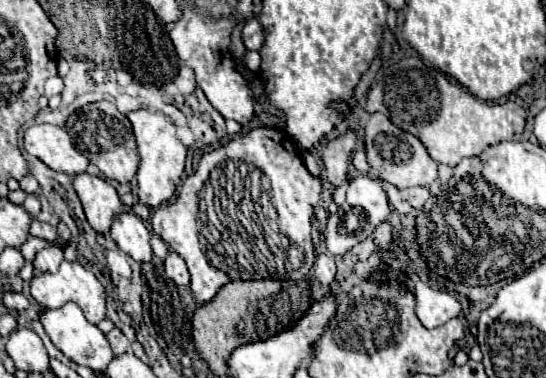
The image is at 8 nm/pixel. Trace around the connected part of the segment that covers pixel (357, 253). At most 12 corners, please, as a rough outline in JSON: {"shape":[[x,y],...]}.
{"shape":[[371,240],[359,242],[351,248],[351,254],[365,262],[373,252]]}

